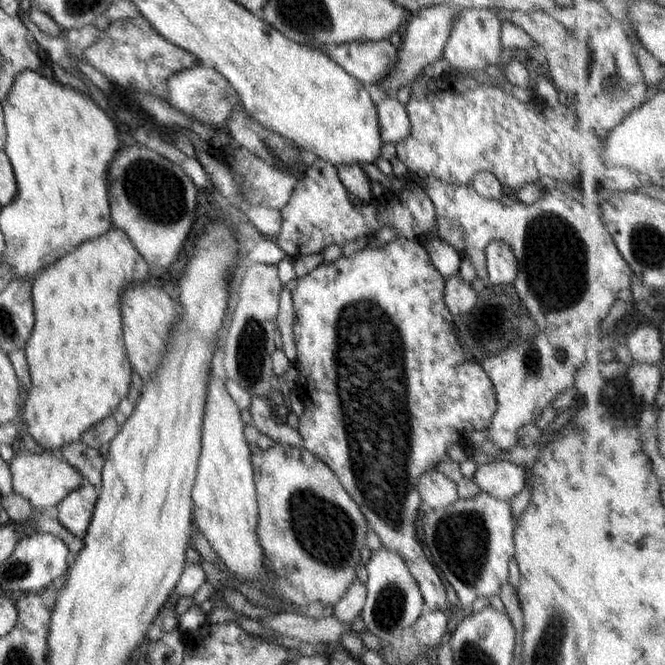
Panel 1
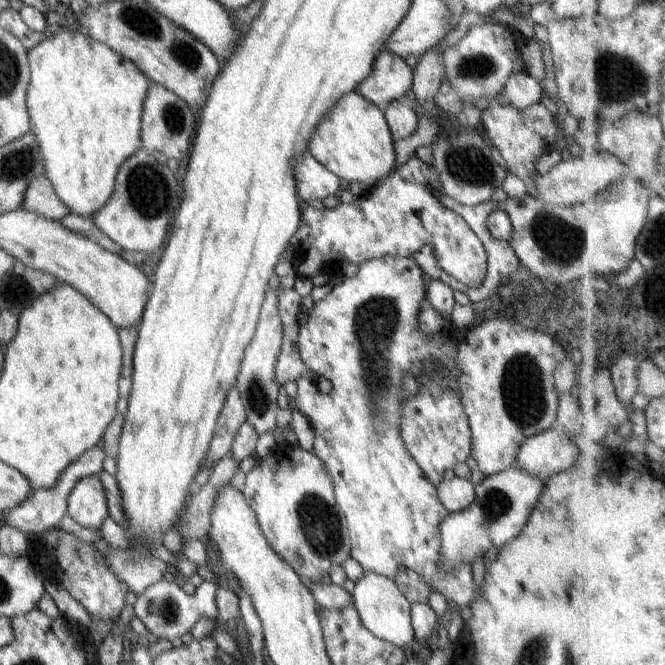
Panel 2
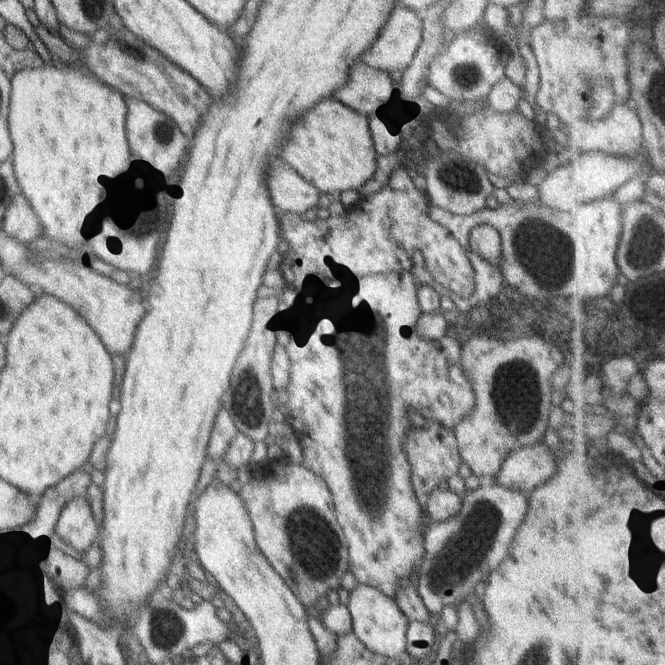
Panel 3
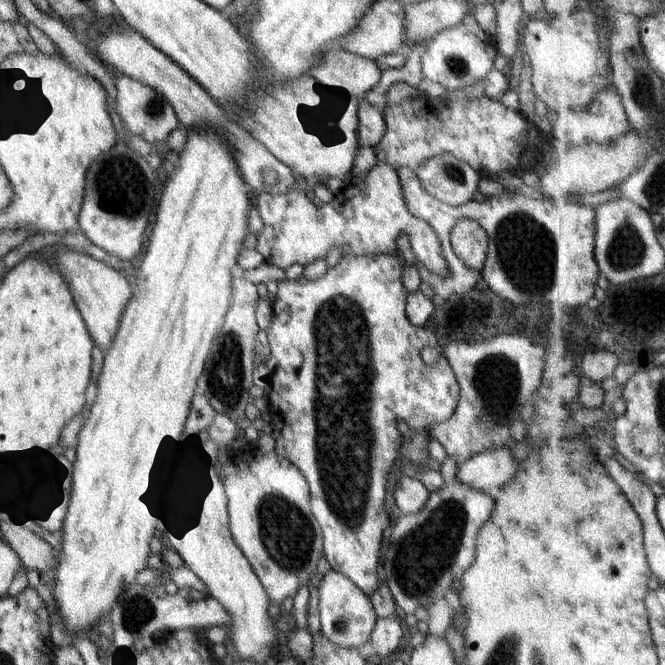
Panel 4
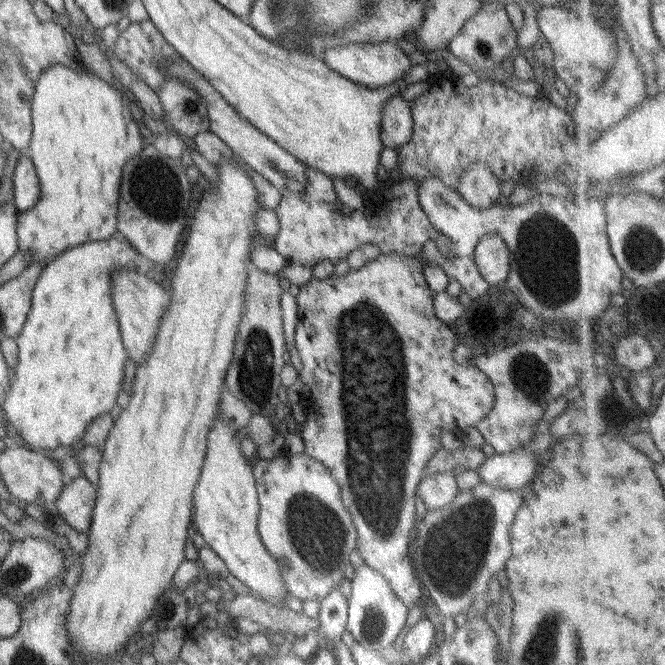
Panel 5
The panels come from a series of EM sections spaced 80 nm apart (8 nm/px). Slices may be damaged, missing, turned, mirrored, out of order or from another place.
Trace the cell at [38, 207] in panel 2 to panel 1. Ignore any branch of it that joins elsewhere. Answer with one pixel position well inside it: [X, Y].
[3, 175]

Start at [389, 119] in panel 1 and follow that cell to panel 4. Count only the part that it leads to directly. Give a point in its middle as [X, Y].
[371, 126]

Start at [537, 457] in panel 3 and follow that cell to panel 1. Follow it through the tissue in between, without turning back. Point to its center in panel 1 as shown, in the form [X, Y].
[502, 479]

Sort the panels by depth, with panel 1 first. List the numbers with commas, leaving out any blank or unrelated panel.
1, 5, 4, 3, 2

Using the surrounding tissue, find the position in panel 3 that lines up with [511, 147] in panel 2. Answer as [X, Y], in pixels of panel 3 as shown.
[497, 158]

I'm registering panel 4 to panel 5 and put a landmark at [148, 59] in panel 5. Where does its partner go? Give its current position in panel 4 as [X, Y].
[115, 53]

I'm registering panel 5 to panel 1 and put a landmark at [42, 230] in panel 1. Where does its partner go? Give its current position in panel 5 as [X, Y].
[52, 231]

